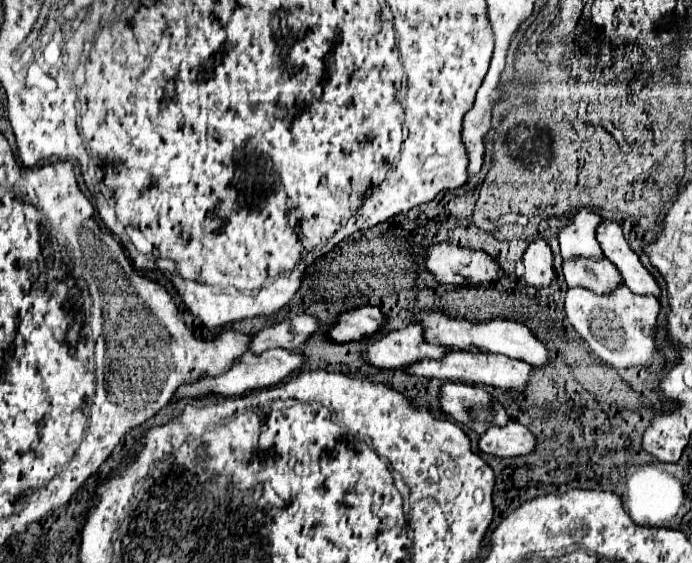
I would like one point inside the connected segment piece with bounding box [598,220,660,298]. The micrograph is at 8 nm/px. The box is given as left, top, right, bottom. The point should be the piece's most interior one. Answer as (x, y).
(616, 249)

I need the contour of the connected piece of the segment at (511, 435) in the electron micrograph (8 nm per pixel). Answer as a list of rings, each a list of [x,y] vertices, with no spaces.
[[[520,422],[508,426],[490,426],[478,442],[480,450],[494,456],[524,456],[536,450],[536,436]]]

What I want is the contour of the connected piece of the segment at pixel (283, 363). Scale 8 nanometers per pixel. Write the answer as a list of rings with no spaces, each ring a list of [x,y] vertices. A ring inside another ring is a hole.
[[[272,348],[272,350],[262,352],[260,356],[248,352],[248,354],[244,354],[244,358],[240,358],[240,362],[236,362],[236,366],[232,366],[222,376],[216,376],[216,378],[200,378],[200,382],[194,382],[194,384],[188,384],[188,386],[180,386],[180,390],[174,394],[172,402],[176,398],[196,398],[196,396],[204,396],[208,392],[222,394],[222,396],[240,396],[240,394],[244,394],[248,390],[254,390],[254,388],[272,386],[272,384],[278,384],[280,380],[288,378],[290,374],[300,372],[304,368],[306,360],[308,360],[308,356],[302,350]]]

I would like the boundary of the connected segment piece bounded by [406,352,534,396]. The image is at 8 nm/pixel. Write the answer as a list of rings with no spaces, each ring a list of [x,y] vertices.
[[[450,352],[440,360],[422,360],[406,368],[408,374],[424,376],[424,378],[440,378],[440,380],[462,380],[472,384],[486,384],[486,386],[500,386],[504,390],[514,390],[524,396],[534,366],[522,360],[512,360],[500,354],[470,354],[470,352]]]

